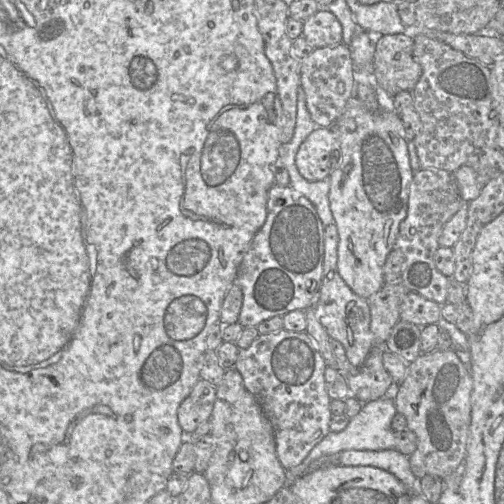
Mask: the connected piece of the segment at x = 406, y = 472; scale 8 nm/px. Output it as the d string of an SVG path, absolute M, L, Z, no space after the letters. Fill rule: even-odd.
M397 449L345 450L337 456L337 461L344 466L373 466L381 468L397 477L412 493L417 492L418 479L411 470L409 457Z

